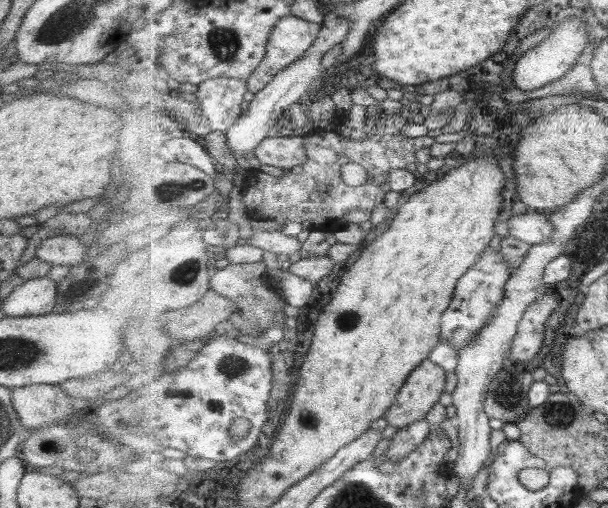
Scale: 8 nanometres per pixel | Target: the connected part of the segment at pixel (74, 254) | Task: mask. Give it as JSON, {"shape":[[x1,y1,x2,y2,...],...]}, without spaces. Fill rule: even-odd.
{"shape":[[63,233,43,240,37,246,36,257,53,265,74,266,84,261,87,248,77,236]]}

